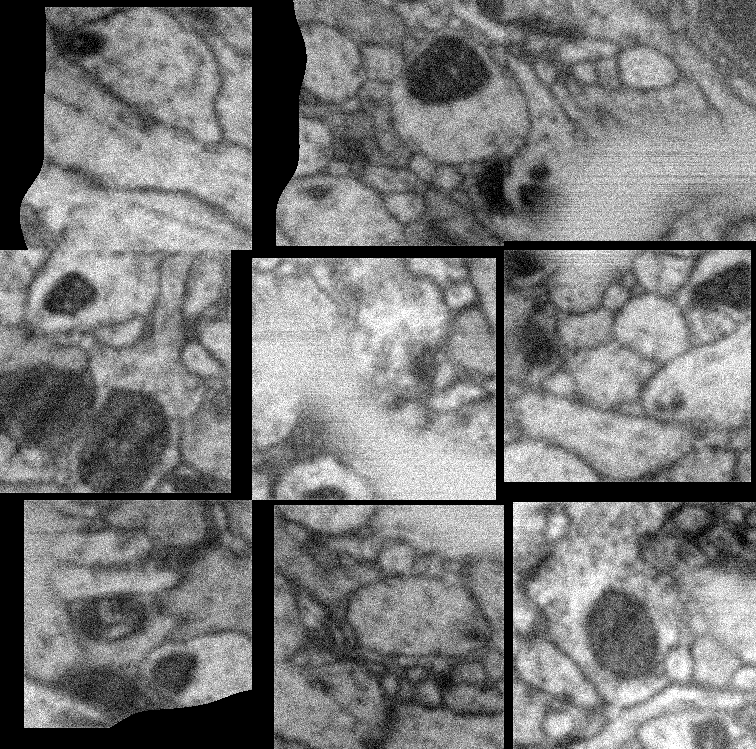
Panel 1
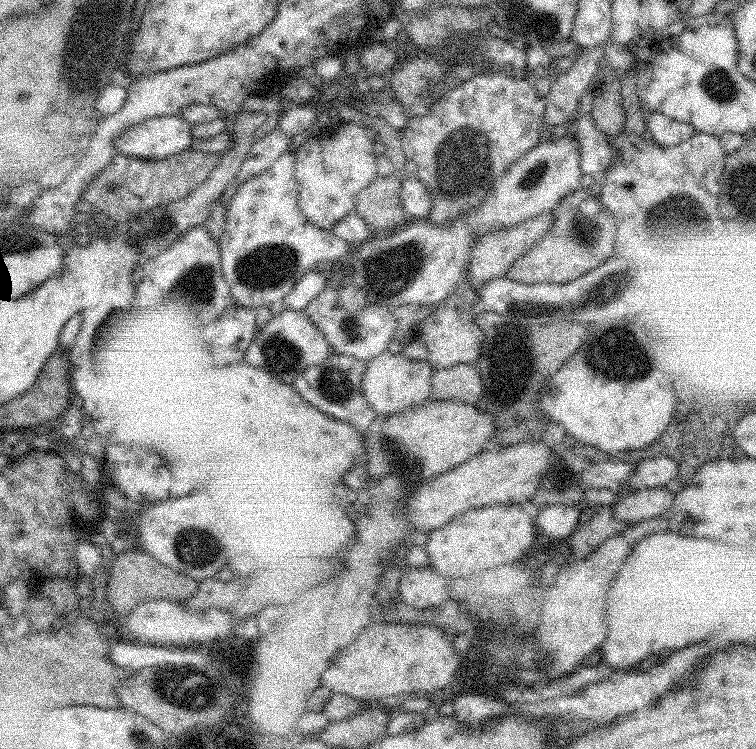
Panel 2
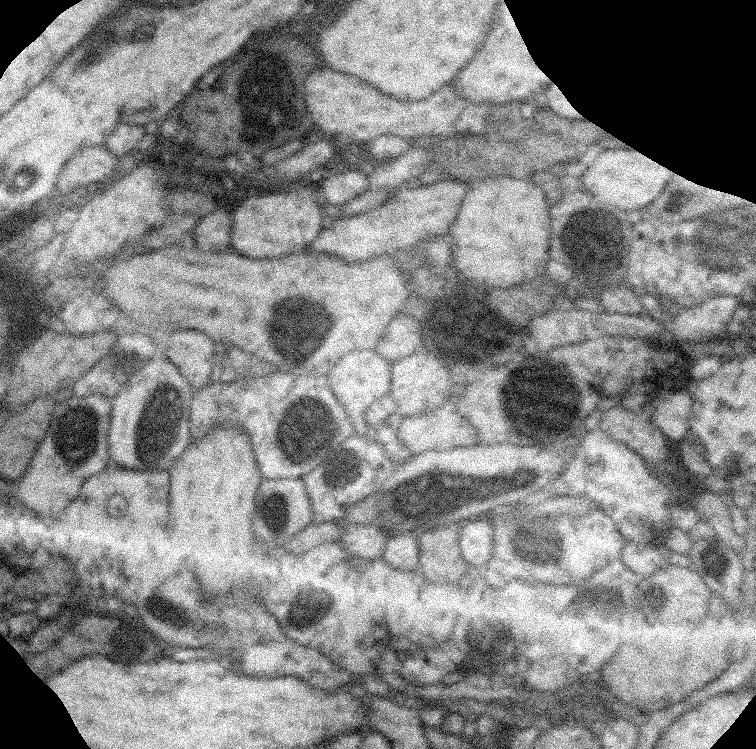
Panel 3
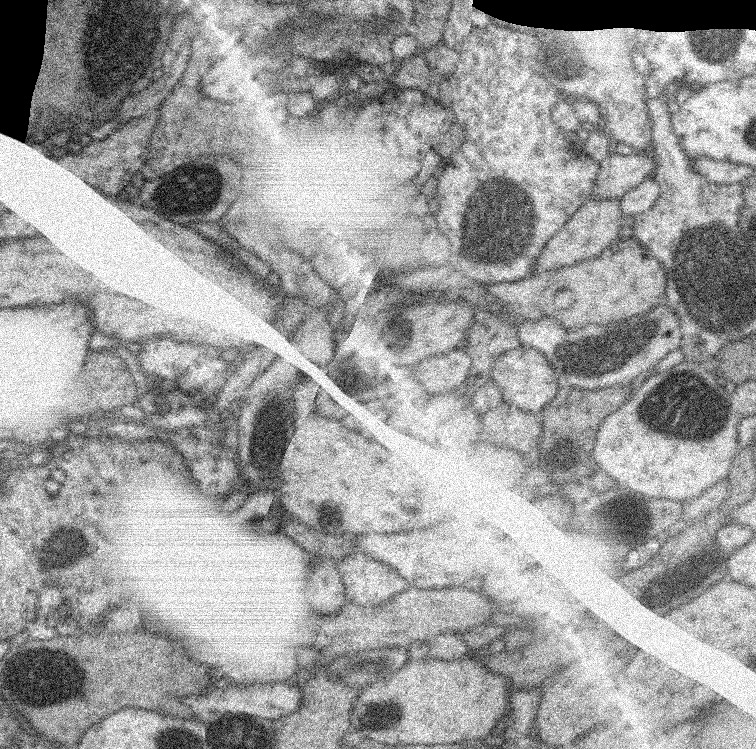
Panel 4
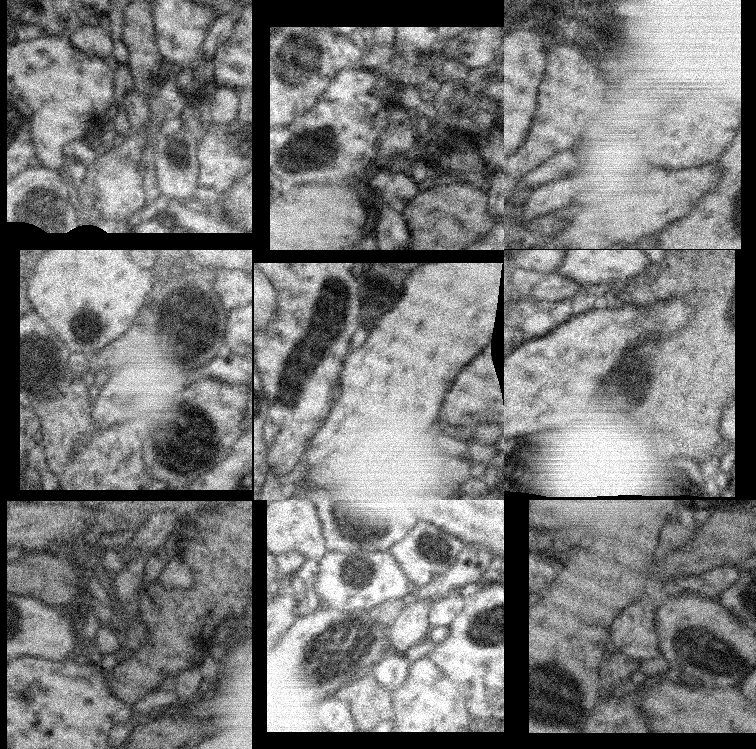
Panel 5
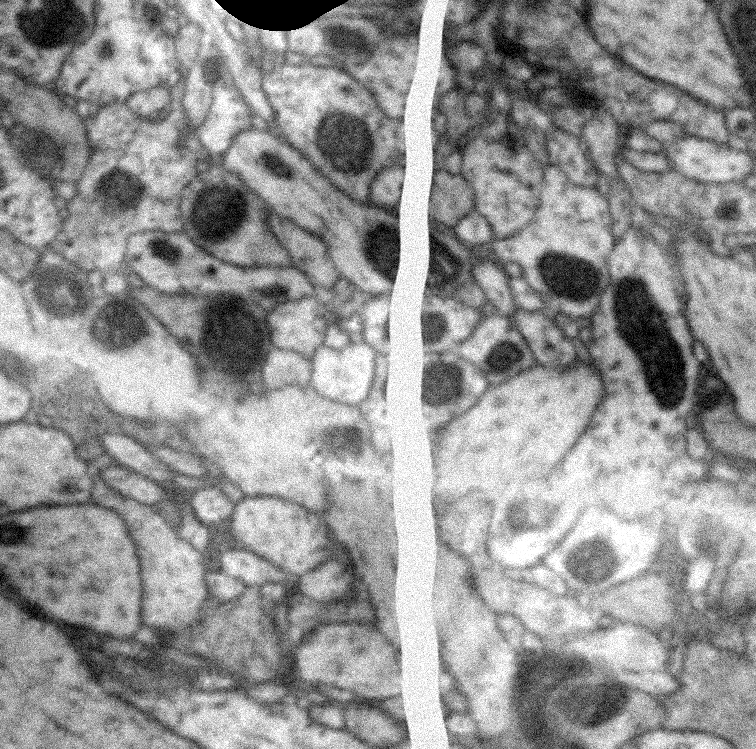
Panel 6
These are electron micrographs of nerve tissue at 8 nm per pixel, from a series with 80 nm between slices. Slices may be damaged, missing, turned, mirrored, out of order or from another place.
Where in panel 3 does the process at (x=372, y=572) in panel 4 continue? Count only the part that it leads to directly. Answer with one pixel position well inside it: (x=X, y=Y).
(x=191, y=355)

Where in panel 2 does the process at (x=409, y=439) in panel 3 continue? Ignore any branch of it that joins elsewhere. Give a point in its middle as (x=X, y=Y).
(x=490, y=258)

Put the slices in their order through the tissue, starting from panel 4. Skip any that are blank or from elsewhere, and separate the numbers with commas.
4, 1, 2, 6, 5, 3

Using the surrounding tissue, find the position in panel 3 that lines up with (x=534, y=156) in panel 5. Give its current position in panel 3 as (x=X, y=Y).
(x=404, y=118)

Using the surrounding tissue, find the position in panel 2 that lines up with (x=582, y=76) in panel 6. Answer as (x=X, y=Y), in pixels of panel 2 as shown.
(x=266, y=66)

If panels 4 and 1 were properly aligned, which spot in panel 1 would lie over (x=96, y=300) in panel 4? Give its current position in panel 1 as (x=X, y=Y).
(x=736, y=234)

